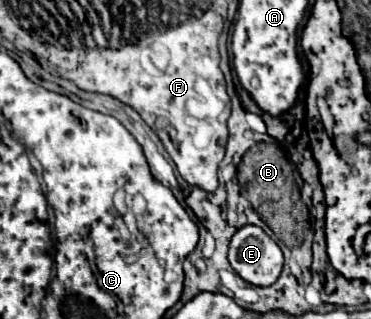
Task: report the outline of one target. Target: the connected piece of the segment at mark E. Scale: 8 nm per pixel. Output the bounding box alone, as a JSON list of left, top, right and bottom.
[229,225,283,285]

